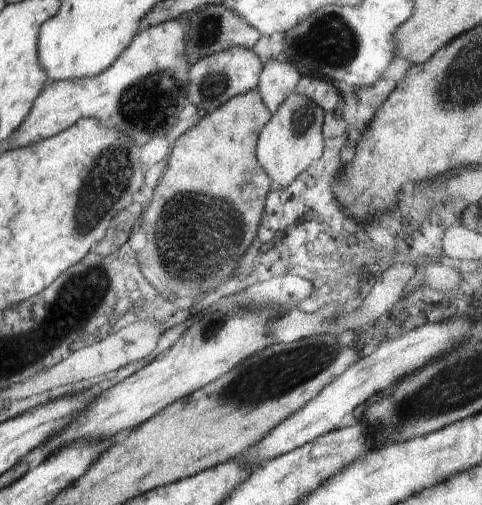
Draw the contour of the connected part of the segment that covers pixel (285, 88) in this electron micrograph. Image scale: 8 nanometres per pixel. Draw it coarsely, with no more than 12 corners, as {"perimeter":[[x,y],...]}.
{"perimeter":[[271,58],[256,90],[273,115],[295,93],[296,65]]}

